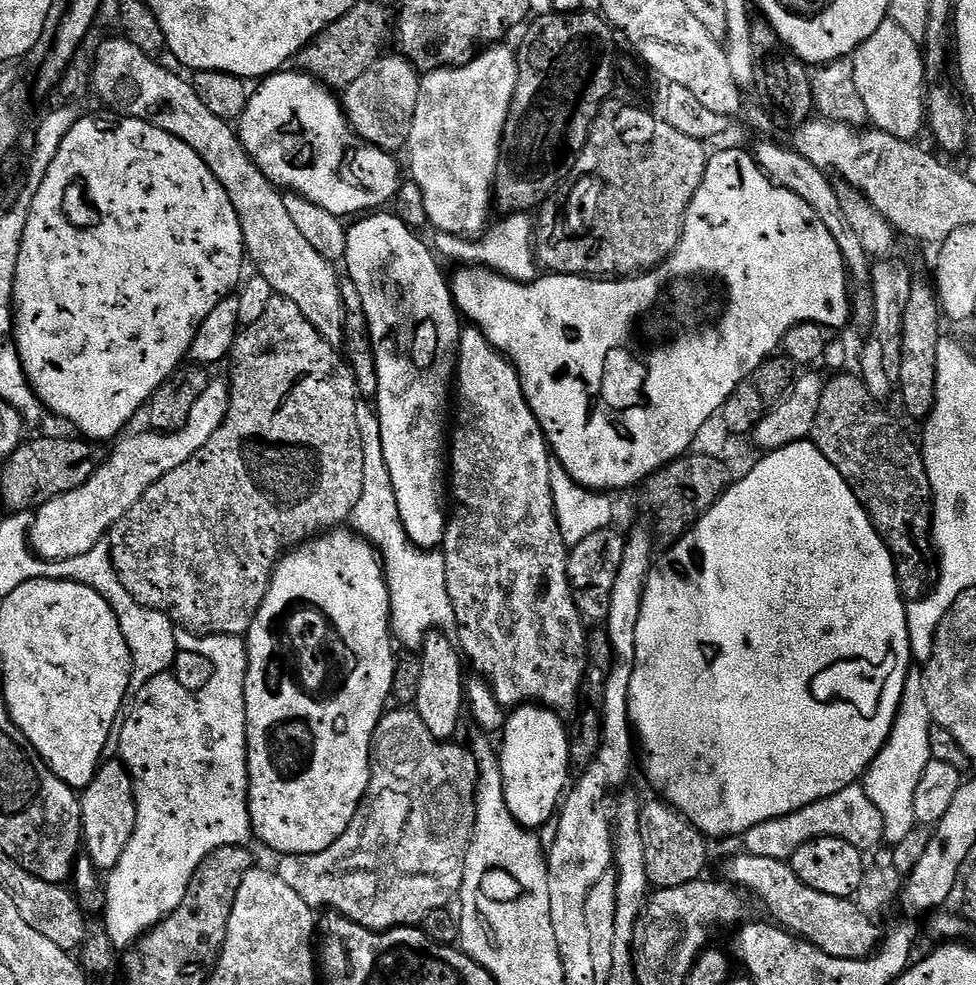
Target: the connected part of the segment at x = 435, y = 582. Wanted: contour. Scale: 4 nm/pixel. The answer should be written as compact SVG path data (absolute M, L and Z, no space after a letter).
M368 456L368 504L358 504L360 512L353 509L350 520L360 520L360 533L369 541L372 536L380 543L376 546L384 565L388 582L388 593L392 599L392 635L408 648L419 649L426 633L433 630L448 630L455 625L454 606L448 597L444 577L444 565L436 560L431 551L412 543L406 534L400 511L396 506L396 495L392 490L390 474L384 465L384 456Z

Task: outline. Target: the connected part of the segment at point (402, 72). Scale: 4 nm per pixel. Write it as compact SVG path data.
M381 55L380 59L372 63L370 70L362 74L362 78L358 78L342 92L342 111L348 118L351 131L364 143L390 153L407 145L422 79L421 73L410 60L403 55L395 55Z

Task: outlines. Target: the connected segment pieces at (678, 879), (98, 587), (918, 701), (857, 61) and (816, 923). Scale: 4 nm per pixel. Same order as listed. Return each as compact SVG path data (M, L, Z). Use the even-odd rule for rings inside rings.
M667 803L648 804L639 809L642 846L646 850L646 874L653 889L686 886L701 879L708 862L708 844L703 832Z
M97 546L73 560L56 562L54 576L58 580L77 580L80 584L89 584L98 594L102 594L102 598L108 600L108 605L116 612L120 629L126 638L126 646L132 655L133 669L130 680L133 685L143 685L155 676L167 673L173 667L178 653L175 644L177 625L173 624L168 613L159 612L156 608L145 608L128 593L126 586L116 574L114 560L107 547Z
M911 667L904 683L902 698L894 702L892 725L887 743L874 762L862 777L862 787L872 801L885 816L885 833L891 840L906 839L913 826L916 826L916 815L913 810L913 798L916 793L921 774L932 759L934 752L930 746L930 728L932 729L929 707L924 696L924 676L919 667ZM892 796L896 796L898 804L890 804ZM898 814L898 816L895 816Z
M885 22L850 57L854 87L869 117L880 112L881 125L916 124L926 116L926 73L921 45L895 22Z
M739 855L728 864L727 883L743 890L749 897L757 896L764 903L765 910L773 916L769 917L779 927L801 940L808 940L815 948L834 958L862 960L877 951L882 931L871 915L859 909L855 899L822 894L806 886L806 882L794 874L791 863L774 858Z

